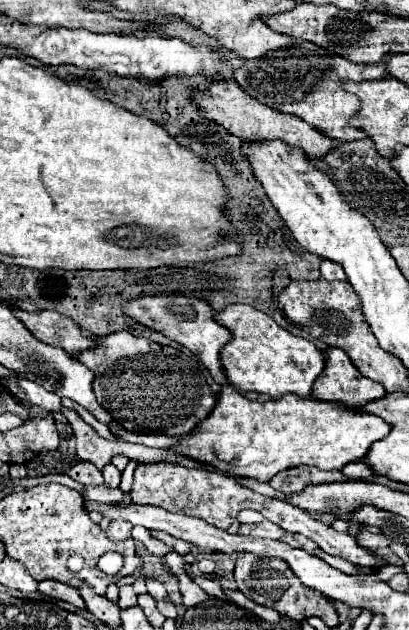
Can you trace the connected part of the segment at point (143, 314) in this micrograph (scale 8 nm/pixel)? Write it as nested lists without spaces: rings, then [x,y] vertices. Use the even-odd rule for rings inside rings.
[[[147,295],[133,299],[125,305],[125,315],[135,319],[139,325],[153,329],[171,341],[187,347],[191,353],[195,353],[203,365],[209,369],[213,379],[221,385],[227,383],[227,377],[223,373],[221,361],[219,361],[219,351],[223,349],[225,343],[231,341],[231,333],[227,333],[225,327],[221,327],[213,319],[213,311],[207,301],[197,299],[197,297],[185,297],[185,295]]]

